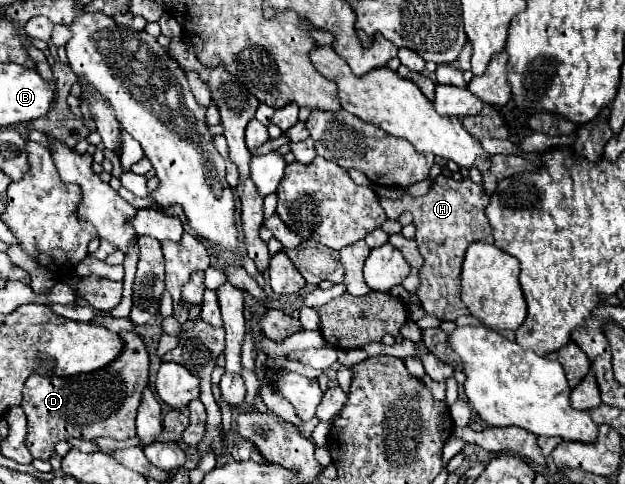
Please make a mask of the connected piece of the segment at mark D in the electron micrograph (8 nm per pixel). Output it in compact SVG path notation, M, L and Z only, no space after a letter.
M125 331L119 333L125 349L105 369L73 377L41 377L31 375L23 389L23 411L27 415L27 449L35 459L47 461L55 445L67 437L97 439L111 437L117 441L135 437L135 415L141 403L141 393L149 383L149 353L143 339Z

